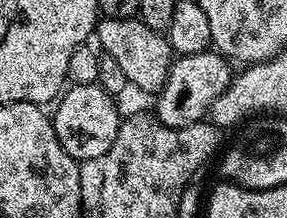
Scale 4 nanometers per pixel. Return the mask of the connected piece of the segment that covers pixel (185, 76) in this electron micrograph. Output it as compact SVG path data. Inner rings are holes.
M205 49L199 54L185 54L171 63L169 76L154 99L153 113L161 124L169 128L185 128L208 117L213 100L229 88L233 77L232 63L218 52Z

